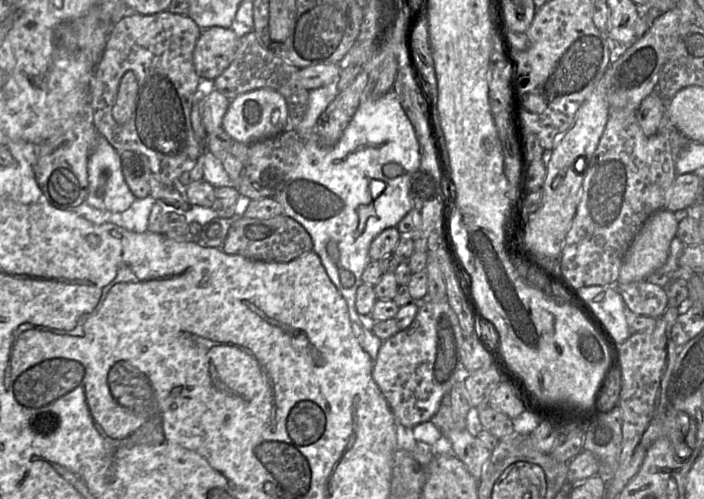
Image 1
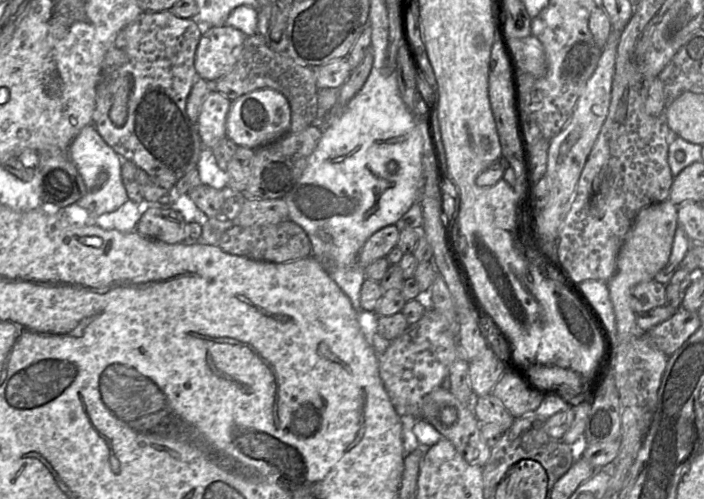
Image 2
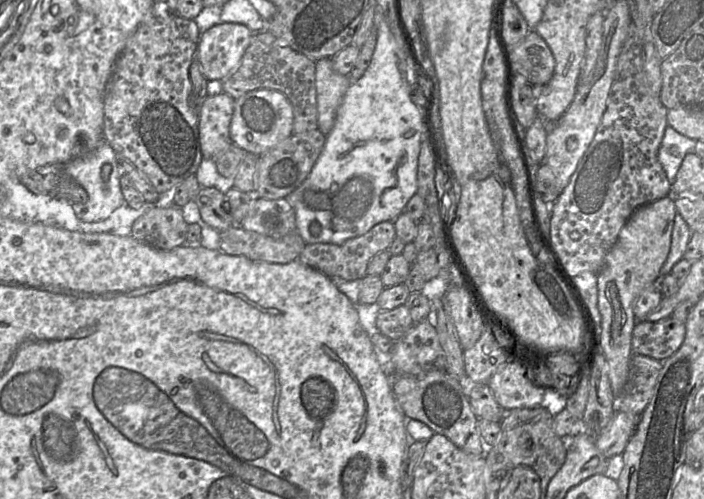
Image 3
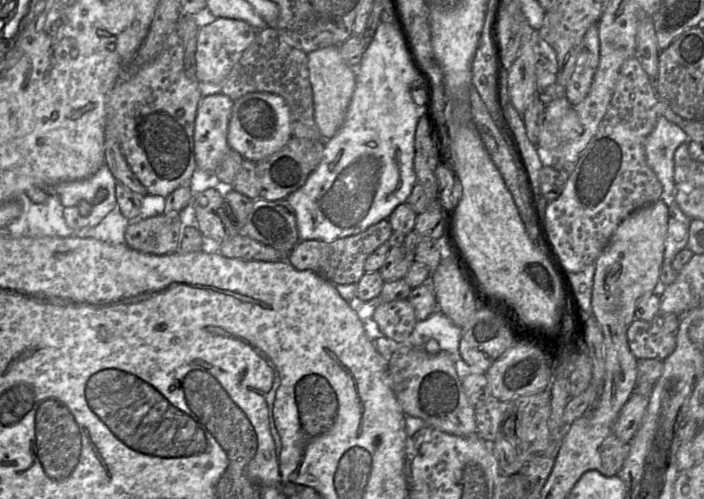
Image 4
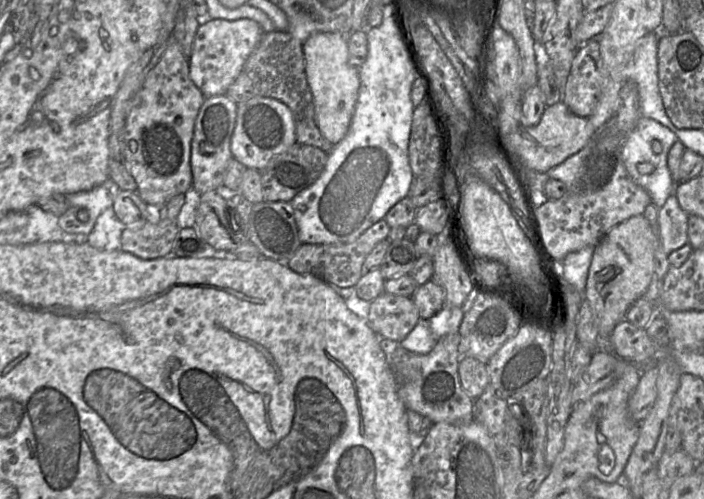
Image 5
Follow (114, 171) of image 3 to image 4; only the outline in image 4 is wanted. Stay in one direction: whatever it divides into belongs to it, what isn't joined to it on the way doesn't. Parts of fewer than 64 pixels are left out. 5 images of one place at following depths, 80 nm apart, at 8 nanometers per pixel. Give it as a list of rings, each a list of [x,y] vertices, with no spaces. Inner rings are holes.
[[[106,164],[90,177],[57,184],[67,225],[76,230],[98,225],[117,206],[116,185],[117,181]],[[81,201],[91,206],[91,212],[85,216],[77,207]]]

